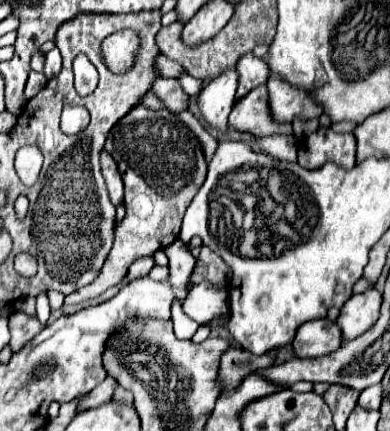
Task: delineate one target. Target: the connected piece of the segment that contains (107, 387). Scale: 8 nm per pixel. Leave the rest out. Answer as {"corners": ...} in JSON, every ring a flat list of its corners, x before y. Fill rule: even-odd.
{"corners":[[106,378,104,382,100,382,92,392,86,394,86,398,80,400,78,412,94,408,94,406,102,406,104,402,110,402,110,398,114,394,114,388,116,388,116,380,114,378]]}

